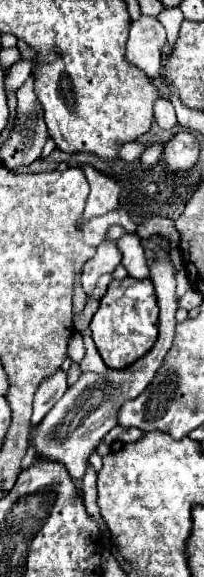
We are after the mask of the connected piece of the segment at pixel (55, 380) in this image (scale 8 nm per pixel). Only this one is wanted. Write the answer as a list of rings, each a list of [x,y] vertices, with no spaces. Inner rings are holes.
[[[58,369],[54,375],[46,377],[34,397],[34,413],[32,413],[32,425],[38,425],[38,421],[42,421],[42,417],[46,417],[46,413],[52,409],[52,405],[66,393],[68,383],[66,383],[68,375],[66,371]]]

